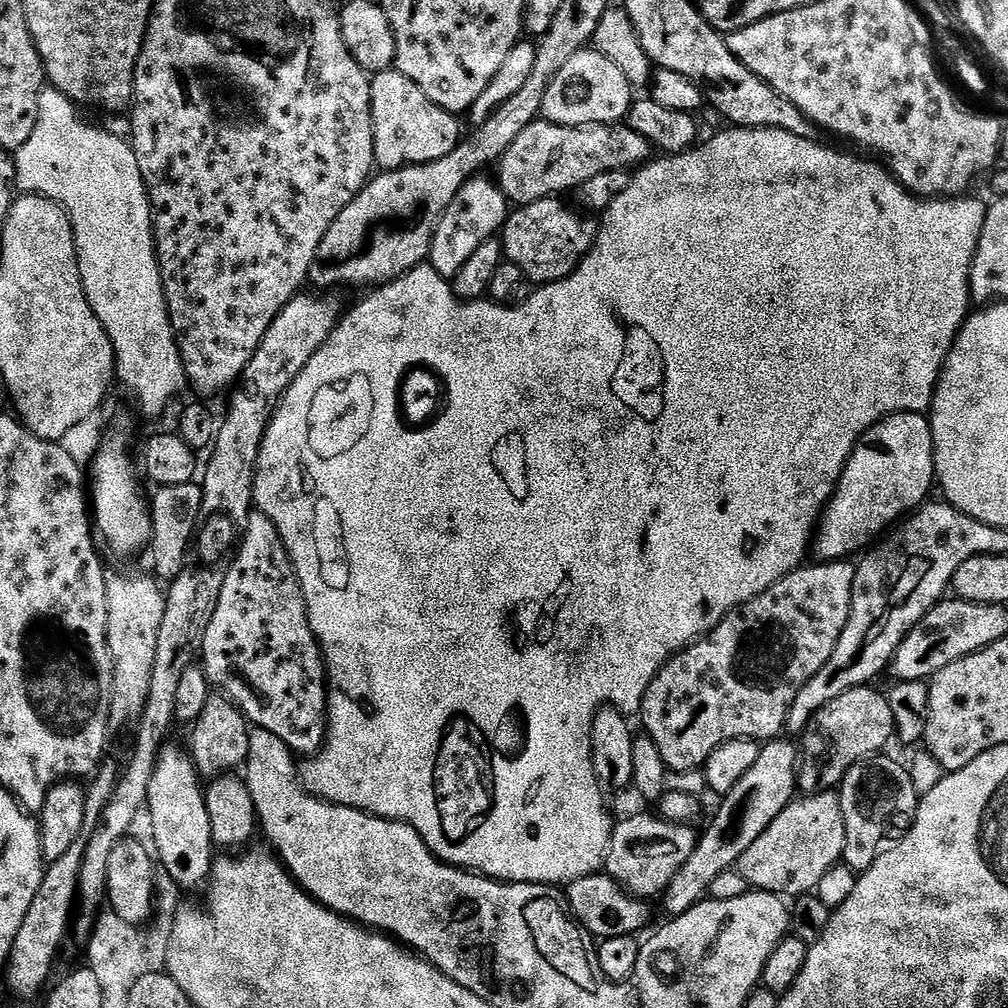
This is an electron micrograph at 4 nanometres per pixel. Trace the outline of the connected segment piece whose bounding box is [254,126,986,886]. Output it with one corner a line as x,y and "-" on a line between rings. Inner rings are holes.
728,126
728,127
725,127
725,129
726,129
726,130
725,130
725,132
720,132
720,133
718,133
718,134
717,134
717,136
712,136
712,137
710,137
710,138
709,138
709,140
708,140
708,141
706,141
706,142
705,142
705,144
704,144
704,145
702,145
702,144
703,144
703,143
701,143
701,144
700,144
700,145
699,145
699,146
693,146
693,147
691,147
691,148
689,148
689,149
688,149
688,151
687,151
687,152
678,152
678,153
675,153
675,154
668,154
668,155
665,155
665,156
664,156
664,157
663,157
663,158
660,158
660,159
664,159
664,160
656,160
656,159
653,159
653,160
652,160
652,161
651,161
651,162
648,162
648,163
645,163
645,164
644,164
644,165
643,165
643,167
641,167
641,168
640,168
640,169
639,169
639,171
637,171
637,172
636,172
636,173
635,173
635,175
633,175
633,177
632,177
632,181
631,181
631,182
630,182
630,186
629,186
629,187
628,187
628,188
627,188
627,189
626,189
626,190
622,190
622,194
618,194
618,198
614,198
614,202
610,202
610,206
609,206
609,207
608,207
608,209
606,209
606,211
604,211
604,212
603,212
603,214
602,214
602,227
601,227
601,230
600,230
600,233
599,233
599,234
598,234
598,235
597,235
597,236
596,236
596,241
595,241
595,242
594,242
594,246
593,246
593,247
592,247
592,249
590,249
590,250
589,250
589,252
588,252
588,253
587,253
587,254
586,254
586,258
585,258
585,259
584,259
584,260
583,260
583,261
582,261
582,262
581,262
581,263
580,263
580,264
579,264
579,266
578,266
578,267
576,267
576,269
574,269
574,271
573,271
573,272
572,272
572,274
571,274
571,276
567,276
567,277
566,277
566,279
564,279
564,280
559,280
559,281
558,281
558,282
554,282
554,283
553,283
553,284
545,284
545,285
543,285
543,286
540,286
540,287
537,287
537,288
536,288
536,289
535,289
535,291
533,291
533,293
532,293
532,297
530,297
530,299
529,299
529,300
527,300
527,301
526,301
526,302
525,302
525,304
519,304
519,305
518,305
518,306
514,306
514,307
513,307
513,308
509,308
509,307
508,307
508,305
507,305
507,304
498,304
498,303
496,303
496,301
495,301
495,300
493,300
493,299
491,299
491,298
481,298
481,299
478,299
478,300
460,300
460,299
459,299
459,297
457,297
457,296
456,296
456,294
455,294
455,290
454,290
454,288
453,288
453,285
452,285
452,284
451,284
451,283
449,283
449,281
448,281
448,280
447,280
447,279
446,279
446,278
445,278
445,276
443,276
443,275
442,275
442,274
438,274
438,270
434,270
434,269
433,269
433,268
432,268
432,265
431,265
431,264
429,264
429,263
427,263
427,262
425,262
425,263
423,263
423,264
420,264
420,265
418,265
418,267
417,267
417,268
411,268
411,270
410,270
410,271
408,271
408,273
407,273
407,274
405,274
405,275
404,275
404,276
399,276
399,277
398,277
398,278
397,278
397,280
393,280
393,281
392,281
392,283
391,283
391,284
385,284
385,285
383,285
383,286
380,286
380,287
377,287
377,288
376,288
376,289
375,289
375,291
373,291
373,292
372,292
372,293
371,293
371,294
368,294
368,295
365,295
365,296
368,296
368,297
366,297
366,298
365,298
365,300
364,300
364,301
362,301
362,302
361,302
361,304
360,304
360,305
358,305
358,306
357,306
357,308
352,308
352,309
350,309
350,310
349,310
349,312
348,312
348,309
347,309
347,312
346,312
346,315
345,315
345,316
344,316
344,317
343,317
343,319
341,319
341,321
340,321
340,323
339,323
339,324
337,324
337,325
336,325
336,328
335,328
335,330
333,330
333,331
332,331
332,334
331,334
331,336
329,336
329,338
328,338
328,341
326,341
326,343
325,343
325,344
323,344
323,346
321,346
321,347
320,347
320,349
319,349
319,350
317,350
317,351
316,351
316,353
315,353
315,354
314,354
314,358
310,358
310,362
306,362
306,366
305,366
305,367
304,367
304,369
303,369
303,370
302,370
302,374
298,374
298,378
297,378
297,379
296,379
296,380
295,380
295,381
294,381
294,383
293,383
293,384
291,384
291,386
289,386
289,388
288,388
288,393
287,393
287,394
285,394
285,396
284,396
284,397
283,397
283,398
281,398
281,399
280,399
280,404
279,404
279,406
277,406
277,407
276,407
276,412
275,412
275,413
274,413
274,415
273,415
273,416
272,416
272,421
271,421
271,422
270,422
270,426
269,426
269,427
268,427
268,433
267,433
267,434
266,434
266,435
264,435
264,441
263,441
263,442
262,442
262,446
261,446
261,447
260,447
260,463
259,463
259,465
258,465
258,467
257,467
257,469
256,469
256,499
255,499
255,501
254,501
254,504
255,504
255,507
256,507
256,508
257,508
257,509
259,509
259,511
261,511
261,512
264,512
264,513
265,513
265,514
266,514
266,518
270,518
270,522
274,522
274,526
278,526
278,534
279,534
279,535
280,535
280,537
281,537
281,538
282,538
282,539
284,539
284,545
285,545
285,546
286,546
286,550
287,550
287,551
288,551
288,556
289,556
289,557
290,557
290,558
291,558
291,560
292,560
292,565
294,565
294,566
295,566
295,568
296,568
296,576
297,576
297,577
298,577
298,579
299,579
299,580
300,580
300,585
301,585
301,586
302,586
302,594
303,594
303,595
304,595
304,601
305,601
305,602
306,602
306,606
307,606
307,607
308,607
308,621
309,621
309,622
310,622
310,626
311,626
311,627
312,627
312,629
313,629
313,630
314,630
314,634
315,634
315,635
316,635
316,639
317,639
317,640
319,640
319,642
320,642
320,651
321,651
321,652
323,652
323,654
324,654
324,663
325,663
325,665
326,665
326,679
327,679
327,681
328,681
328,732
327,732
327,733
326,733
326,735
324,735
324,744
323,744
323,746
321,746
321,747
320,747
320,751
319,751
319,752
317,752
317,753
316,753
316,755
315,755
315,756
313,756
313,757
311,757
311,758
308,758
308,759
305,759
305,760
304,760
304,761
303,761
303,764
302,764
302,767
301,767
301,768
300,768
300,769
299,769
299,772
298,772
298,776
299,776
299,779
300,779
300,780
301,780
301,781
302,781
302,783
303,783
303,786
304,786
304,789
305,789
305,790
307,790
307,791
308,791
308,792
309,792
309,793
310,793
310,794
311,794
311,796
319,796
319,797
320,797
320,799
322,799
322,800
329,800
329,802
330,802
330,803
331,803
331,804
341,804
341,805
342,805
342,806
350,806
350,807
351,807
351,808
357,808
357,809
358,809
358,810
362,810
362,811
363,811
363,812
368,812
368,813
370,813
370,815
371,815
371,816
381,816
381,817
382,817
382,818
386,818
386,819
387,819
387,820
397,820
397,821
398,821
398,822
402,822
402,823
403,823
403,824
409,824
409,825
410,825
410,826
414,826
414,830
418,830
418,834
419,834
419,835
420,835
420,836
421,836
421,837
422,837
422,838
423,838
423,840
424,840
424,841
425,841
425,842
426,842
426,846
427,846
427,847
428,847
428,849
429,849
429,850
430,850
430,851
431,851
431,852
433,852
433,854
435,854
435,856
436,856
436,859
438,859
438,860
443,860
443,861
444,861
444,863
446,863
446,864
450,864
450,865
453,865
453,866
455,866
455,867
458,867
458,868
463,868
463,869
465,869
465,870
471,870
471,871
473,871
473,872
475,872
475,873
477,873
477,874
479,874
479,875
482,875
482,876
487,876
487,877
488,877
488,879
490,879
490,880
499,880
499,881
501,881
501,882
503,882
503,883
506,883
506,884
551,884
551,885
553,885
553,886
559,886
559,884
561,884
561,886
567,886
567,885
569,885
569,884
571,884
571,883
572,883
572,881
574,881
574,880
577,880
577,879
578,879
578,878
586,878
586,877
587,877
587,876
594,876
594,875
597,875
597,873
599,873
599,872
600,872
600,871
601,871
601,869
603,869
603,868
604,868
604,858
605,858
605,856
607,856
607,855
608,855
608,843
609,843
609,842
610,842
610,838
611,838
611,837
612,837
612,829
613,829
613,827
614,827
614,819
613,819
613,820
612,820
612,816
611,816
611,814
610,814
610,813
608,813
608,808
607,808
607,806
606,806
606,805
604,805
604,796
606,796
606,792
605,792
605,789
603,789
603,788
601,788
601,786
600,786
600,783
598,783
598,781
597,781
597,780
596,780
596,775
595,775
595,774
594,774
594,762
593,762
593,761
592,761
592,719
593,719
593,718
594,718
594,714
595,714
595,713
596,713
596,712
597,712
597,711
598,711
598,709
599,709
599,708
603,708
603,707
605,707
605,706
608,706
608,705
611,705
611,707
613,707
613,708
616,708
616,709
618,709
618,710
619,710
619,711
620,711
620,712
623,712
623,713
625,713
625,714
636,714
636,713
639,713
639,710
640,710
640,707
641,707
641,706
642,706
642,702
643,702
643,701
644,701
644,695
645,695
645,694
646,694
646,690
647,690
647,689
648,689
648,687
649,687
649,686
650,686
650,682
654,682
654,678
655,678
655,677
656,677
656,675
658,675
658,674
659,674
659,672
660,672
660,671
661,671
661,670
662,670
662,666
663,666
663,665
664,665
664,664
665,664
665,663
666,663
666,662
667,662
667,660
668,660
668,659
669,659
669,658
671,658
671,657
672,657
672,656
674,656
674,655
676,655
676,653
678,653
678,652
681,652
681,651
682,651
682,649
684,649
684,648
689,648
689,646
691,646
691,644
692,644
692,643
693,643
693,642
694,642
694,641
695,641
695,640
698,640
698,639
700,639
700,637
702,637
702,636
705,636
705,635
706,635
706,634
707,634
707,632
709,632
709,631
710,631
710,630
714,630
714,626
718,626
718,622
722,622
722,618
726,618
726,614
727,614
727,613
728,613
728,612
732,612
732,611
733,611
733,610
734,610
734,609
735,609
735,608
736,608
736,607
737,607
737,606
738,606
738,605
740,605
740,604
745,604
745,603
746,603
746,602
750,602
750,598
758,598
758,594
762,594
762,593
763,593
763,592
765,592
765,591
766,591
766,590
770,590
770,586
774,586
774,582
778,582
778,581
779,581
779,580
780,580
780,579
782,579
782,577
784,577
784,576
785,576
785,575
786,575
786,574
790,574
790,573
791,573
791,572
793,572
793,571
794,571
794,569
795,569
795,568
798,568
798,567
801,567
801,565
803,565
803,564
804,564
804,563
805,563
805,560
806,560
806,557
804,557
804,555
806,555
806,554
807,554
807,552
810,552
810,541
811,541
811,540
812,540
812,539
813,539
813,536
814,536
814,533
815,533
815,532
816,532
816,531
817,531
817,528
818,528
818,525
819,525
819,523
820,523
820,521
821,521
821,519
822,519
822,517
823,517
823,515
824,515
824,509
825,509
825,508
827,508
827,507
828,507
828,501
829,501
829,500
831,500
831,499
832,499
832,496
833,496
833,495
834,495
834,493
836,493
836,486
837,486
837,484
839,484
839,482
840,482
840,476
841,476
841,474
842,474
842,473
843,473
843,472
844,472
844,467
845,467
845,466
846,466
846,462
847,462
847,461
848,461
848,459
850,459
850,458
851,458
851,457
852,457
852,452
853,452
853,451
854,451
854,450
855,450
855,449
856,449
856,444
857,444
857,443
858,443
858,442
859,442
859,440
860,440
860,437
861,437
861,436
863,436
863,435
864,435
864,433
865,433
865,432
869,432
869,430
870,430
870,429
871,429
871,428
872,428
872,427
874,427
874,425
875,425
875,424
876,424
876,423
877,423
877,422
878,422
878,421
880,421
880,420
882,420
882,419
884,419
884,417
885,417
885,416
887,416
887,415
888,415
888,413
889,413
889,412
922,412
922,413
927,413
927,412
928,412
928,411
929,411
929,409
931,409
931,407
932,407
932,399
933,399
933,398
934,398
934,394
935,394
935,393
936,393
936,384
937,384
937,382
938,382
938,381
939,381
939,380
940,380
940,371
942,371
942,369
944,369
944,363
945,363
945,362
946,362
946,358
947,358
947,357
948,357
948,355
949,355
949,354
950,354
950,350
951,350
951,349
952,349
952,347
953,347
953,346
954,346
954,342
955,342
955,341
956,341
956,335
957,335
957,334
958,334
958,333
959,333
959,332
960,332
960,327
962,327
962,325
963,325
963,324
964,324
964,321
965,321
965,320
967,320
967,319
968,319
968,317
969,317
969,315
970,315
970,307
969,307
969,308
968,308
968,304
969,304
969,305
970,305
970,289
969,289
969,286
968,286
968,279
969,279
969,278
970,278
970,270
971,270
971,269
972,269
972,263
973,263
973,262
974,262
974,254
975,254
975,253
976,253
976,251
977,251
977,250
978,250
978,238
979,238
979,237
980,237
980,235
981,235
981,234
982,234
982,226
983,226
983,225
984,225
984,213
985,213
985,211
986,211
986,204
985,204
985,201
983,201
983,202
982,202
982,201
980,201
980,200
971,200
971,198
970,198
970,197
971,197
971,195
968,195
968,194
965,194
965,195
963,195
963,196
961,196
961,197
959,197
959,198
925,198
925,197
923,197
923,196
916,196
916,195
914,195
914,194
913,194
913,192
908,192
908,191
907,191
907,190
905,190
905,189
904,189
904,187
902,187
902,186
901,186
901,184
900,184
900,183
898,183
898,182
897,182
897,180
896,180
896,178
895,178
895,176
893,176
893,175
892,175
892,173
891,173
891,171
889,171
889,169
888,169
888,168
887,168
887,167
884,167
884,168
879,168
879,166
878,166
878,165
876,165
876,164
871,164
871,162
872,162
872,163
876,163
876,162
873,162
873,161
872,161
872,160
871,160
871,159
868,159
868,160
869,160
869,161
868,161
868,160
859,160
859,158
858,158
858,157
856,157
856,156
847,156
847,154
846,154
846,153
844,153
844,152
835,152
835,150
834,150
834,149
832,149
832,148
823,148
823,146
822,146
822,145
820,145
820,143
821,143
821,141
820,141
820,140
819,140
819,139
815,139
815,140
807,140
807,139
806,139
806,138
798,138
798,137
797,137
797,136
795,136
795,135
794,135
794,134
790,134
790,133
789,133
789,132
787,132
787,131
786,131
786,130
778,130
778,129
777,129
777,128
738,128
738,127
735,127
735,126
-
422,362
426,362
426,363
427,363
427,364
429,364
429,365
436,365
436,367
438,367
438,368
440,368
440,371
441,371
441,373
442,373
442,378
447,378
447,380
448,380
448,383
453,383
453,384
454,384
454,386
455,386
455,388
456,388
456,391
457,391
457,392
456,392
456,394
455,394
455,400
454,400
454,402
453,402
453,404
452,404
452,405
451,405
451,408
452,408
452,412
450,412
450,413
449,413
449,416
448,416
448,417
446,417
446,422
445,422
445,423
444,423
444,422
442,422
442,423
440,423
440,425
437,425
437,427
436,427
436,429
431,429
431,430
429,430
429,431
427,431
427,432
424,432
424,433
420,433
420,432
415,432
415,433
413,433
413,431
409,431
409,430
406,430
406,429
405,429
405,427
404,427
404,426
397,426
397,425
396,425
396,421
395,421
395,419
394,419
394,410
393,410
393,408
394,408
394,397
396,397
396,386
397,386
397,379
398,379
398,377
399,377
399,371
401,371
401,370
402,370
402,369
404,369
404,368
409,368
409,367
410,367
410,366
411,366
411,365
417,365
417,364
418,364
418,363
422,363

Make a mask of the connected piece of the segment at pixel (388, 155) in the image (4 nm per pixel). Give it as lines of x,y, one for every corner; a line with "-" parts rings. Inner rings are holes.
395,70
378,72
371,77
372,125
374,126
374,154
376,168
393,172
408,168
411,164
429,164
438,158
446,158
460,145
462,131
453,113
442,110
406,74

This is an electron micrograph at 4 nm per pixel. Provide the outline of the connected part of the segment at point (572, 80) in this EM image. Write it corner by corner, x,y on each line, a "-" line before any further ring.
585,50
574,54
574,58
570,58
570,62
562,66
562,70
558,70
558,74
550,82
550,90
546,90
540,116
551,124
571,128
585,128
591,124
618,124
632,109
633,99
634,89
630,86
630,82
626,82
622,70
618,70
618,66
614,66
614,62
610,62
610,58
606,58
600,52

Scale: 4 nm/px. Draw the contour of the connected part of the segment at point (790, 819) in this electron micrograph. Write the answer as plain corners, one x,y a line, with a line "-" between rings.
832,790
808,794
793,799
786,810
762,830
754,846
750,846
736,863
735,871
746,878
749,889
772,892
781,898
799,898
815,893
818,882
822,882
822,874
841,863
845,838
839,795

